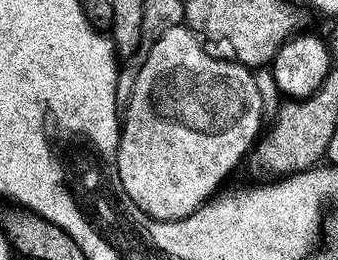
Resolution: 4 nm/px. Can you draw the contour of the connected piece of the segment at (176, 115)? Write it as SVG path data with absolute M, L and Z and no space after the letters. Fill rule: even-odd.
M185 25L177 26L176 28L168 28L168 32L164 32L163 34L157 35L153 39L154 47L151 48L150 51L147 49L145 51L146 59L142 62L142 67L138 70L138 75L134 78L134 87L130 90L130 103L125 103L124 106L124 121L121 123L120 126L120 133L118 135L118 166L119 166L119 176L120 180L123 181L124 191L131 197L131 200L137 204L140 209L142 209L145 214L148 215L150 218L158 219L160 221L176 221L178 218L186 218L189 214L194 214L200 209L202 206L206 205L207 201L213 197L215 197L216 191L219 189L217 188L218 185L221 184L222 181L225 180L226 177L229 176L230 173L233 172L234 169L238 166L238 161L241 160L242 157L249 155L251 153L252 147L259 141L260 135L263 133L264 130L264 122L262 126L262 106L264 106L264 100L260 96L260 88L256 88L256 80L254 79L251 67L243 66L241 62L237 60L231 60L229 57L226 58L217 58L214 54L209 54L208 51L205 50L204 47L201 46L199 35L195 33L195 31L187 28Z

